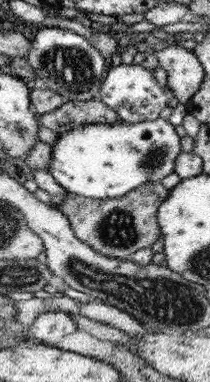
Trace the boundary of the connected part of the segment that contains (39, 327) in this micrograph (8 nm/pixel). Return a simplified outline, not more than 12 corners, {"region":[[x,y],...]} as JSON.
{"region":[[66,312],[39,313],[32,324],[36,342],[55,345],[73,333]]}

